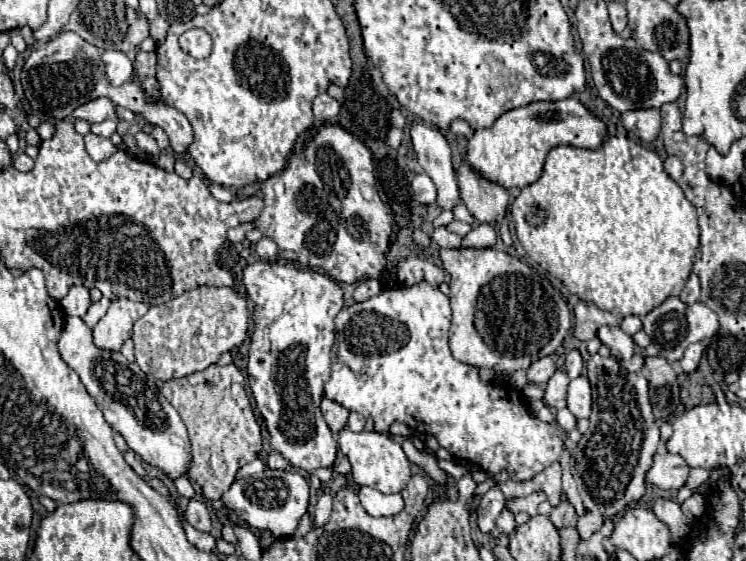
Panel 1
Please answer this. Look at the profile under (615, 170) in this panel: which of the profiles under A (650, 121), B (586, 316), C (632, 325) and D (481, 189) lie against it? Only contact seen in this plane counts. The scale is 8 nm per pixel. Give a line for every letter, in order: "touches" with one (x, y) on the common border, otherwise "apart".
A: touches (641, 142)
B: touches (599, 307)
C: touches (633, 315)
D: touches (508, 207)

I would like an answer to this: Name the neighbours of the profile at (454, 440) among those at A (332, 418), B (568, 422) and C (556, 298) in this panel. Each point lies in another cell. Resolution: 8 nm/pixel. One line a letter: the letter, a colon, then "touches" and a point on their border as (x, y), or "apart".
A: touches (337, 402)
B: touches (560, 427)
C: touches (448, 339)

